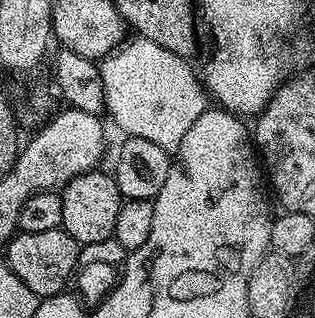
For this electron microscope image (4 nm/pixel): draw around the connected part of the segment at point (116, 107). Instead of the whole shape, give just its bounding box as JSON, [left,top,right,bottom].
[99,37,210,153]

